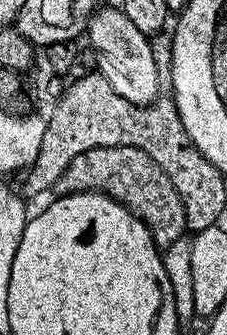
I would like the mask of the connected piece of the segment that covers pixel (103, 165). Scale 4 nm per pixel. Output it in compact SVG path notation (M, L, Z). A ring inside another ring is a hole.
M91 148L75 156L75 160L67 164L67 172L59 176L52 193L57 196L97 193L123 204L123 208L130 210L147 227L154 244L162 252L187 234L181 197L175 192L171 180L167 180L167 172L163 172L163 168L159 168L159 164L139 148Z

